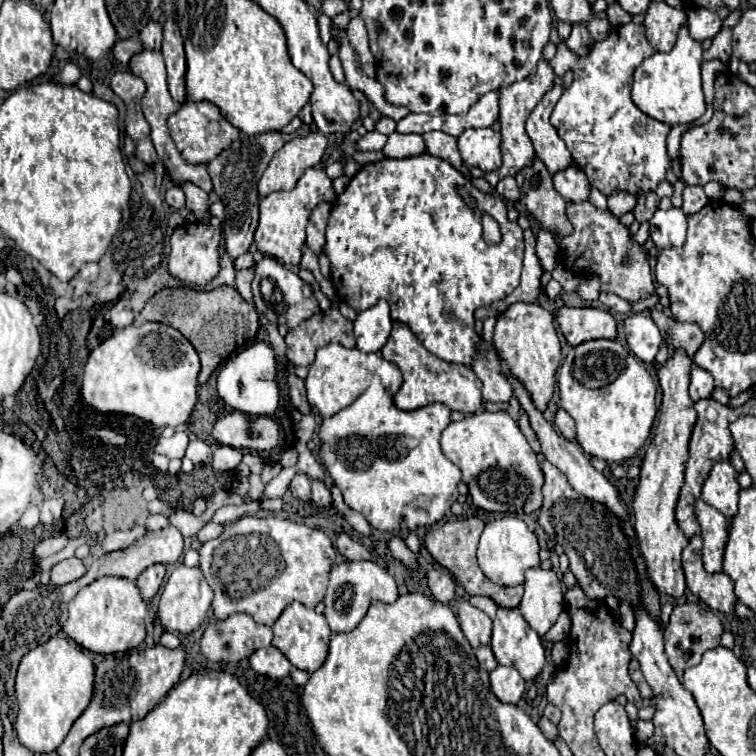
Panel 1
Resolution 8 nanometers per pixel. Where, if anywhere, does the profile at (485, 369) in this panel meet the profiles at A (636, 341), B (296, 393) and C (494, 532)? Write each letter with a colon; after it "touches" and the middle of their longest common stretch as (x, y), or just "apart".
A: apart
B: apart
C: apart

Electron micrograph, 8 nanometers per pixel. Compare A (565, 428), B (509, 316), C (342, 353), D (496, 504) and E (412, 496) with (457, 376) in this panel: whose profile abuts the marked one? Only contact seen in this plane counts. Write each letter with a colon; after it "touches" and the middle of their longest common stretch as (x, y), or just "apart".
A: apart
B: apart
C: touches (397, 368)
D: touches (473, 412)
E: touches (420, 406)

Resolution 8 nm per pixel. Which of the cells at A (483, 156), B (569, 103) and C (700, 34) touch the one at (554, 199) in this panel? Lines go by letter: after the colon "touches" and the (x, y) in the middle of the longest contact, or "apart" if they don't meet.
A: apart
B: apart
C: apart

